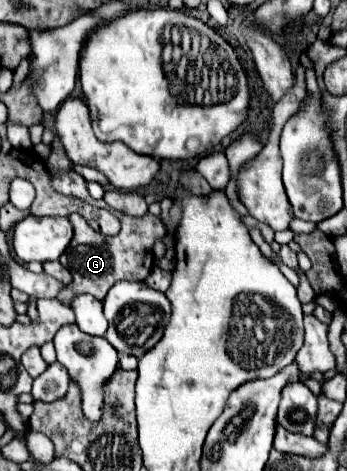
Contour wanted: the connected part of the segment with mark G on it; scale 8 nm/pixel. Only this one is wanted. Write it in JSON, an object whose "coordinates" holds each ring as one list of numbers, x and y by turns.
{"coordinates":[[114,212,116,218,122,222,122,230,116,236,102,236,98,232,94,232,86,220,82,216,68,216,72,228,74,228,74,238,70,242,70,246,66,248,66,252,60,256,62,266,66,266,74,280,72,284,68,284,58,300,62,302,70,302,74,296,78,294,92,294,98,300,104,300,108,290,120,282,120,280,146,280,146,276,152,272,154,268,154,254,152,254,152,246,154,240,166,236,166,226,160,218,152,216,152,214,144,214,140,218,122,214,122,212]]}

